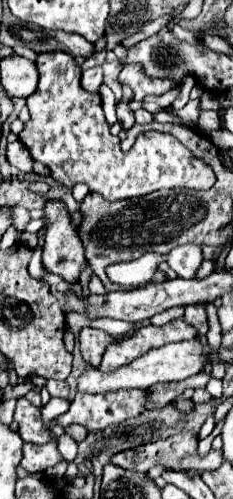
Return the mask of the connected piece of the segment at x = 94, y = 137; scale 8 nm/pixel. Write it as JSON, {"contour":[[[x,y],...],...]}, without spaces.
{"contour":[[[38,54],[36,68],[40,72],[38,90],[28,96],[30,120],[20,132],[20,142],[36,162],[50,168],[50,176],[56,182],[68,188],[82,182],[90,192],[98,192],[110,202],[138,198],[162,188],[203,191],[216,182],[212,168],[170,134],[144,132],[128,152],[122,152],[120,138],[110,132],[110,124],[104,118],[100,94],[82,90],[80,66],[70,54]]]}

